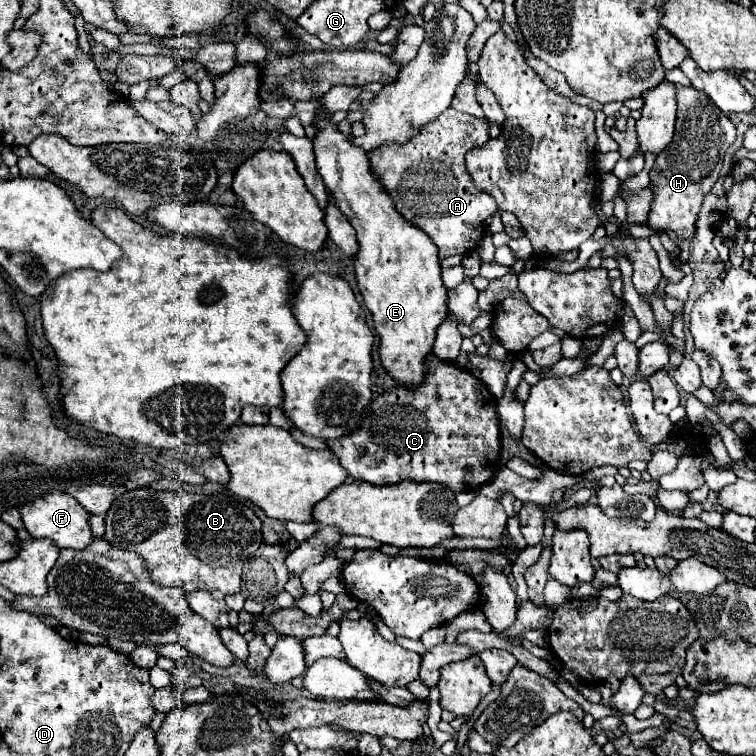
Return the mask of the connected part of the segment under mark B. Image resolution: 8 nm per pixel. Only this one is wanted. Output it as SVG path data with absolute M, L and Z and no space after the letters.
M137 488L129 490L115 500L111 510L105 516L105 536L107 542L121 550L137 552L149 570L151 582L159 586L177 586L185 592L207 590L213 598L221 600L227 594L237 594L241 582L241 568L245 560L261 546L261 520L255 516L255 510L241 500L235 500L227 492L219 494L189 494L175 490L153 490Z

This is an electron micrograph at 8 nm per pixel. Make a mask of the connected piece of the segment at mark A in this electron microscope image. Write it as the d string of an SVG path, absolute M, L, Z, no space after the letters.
M447 108L435 122L425 124L423 130L407 144L403 144L399 148L395 148L395 146L379 148L379 150L371 152L371 156L369 156L373 176L379 180L383 190L389 192L389 196L393 198L395 210L399 210L407 222L421 228L435 242L435 246L439 248L439 260L443 260L447 256L455 256L455 254L463 256L469 250L475 250L479 240L485 234L485 220L497 212L495 200L491 196L479 192L479 188L475 188L471 184L467 170L463 170L463 156L469 150L485 144L489 138L491 136L489 136L487 120L479 120L479 118L467 116L463 112L455 112L453 108Z

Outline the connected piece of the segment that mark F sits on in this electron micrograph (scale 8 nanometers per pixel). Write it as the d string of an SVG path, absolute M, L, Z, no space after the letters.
M51 492L43 498L37 498L25 506L21 506L21 518L25 522L25 528L33 538L49 538L61 548L87 548L93 542L91 528L89 528L89 512L79 506L79 502L73 496L67 496L67 492Z

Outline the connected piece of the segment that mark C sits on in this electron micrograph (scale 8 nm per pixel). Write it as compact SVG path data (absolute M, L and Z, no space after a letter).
M435 356L429 364L427 380L413 388L395 386L375 402L371 402L371 410L365 416L365 422L353 434L341 436L339 440L327 440L341 466L355 480L365 480L377 486L383 484L399 484L403 480L411 482L435 482L451 488L455 494L471 492L479 486L493 480L499 470L499 454L501 454L501 434L499 434L499 418L495 410L479 410L479 403L486 404L492 394L487 386L475 378L469 370L459 368L453 362L439 360Z

